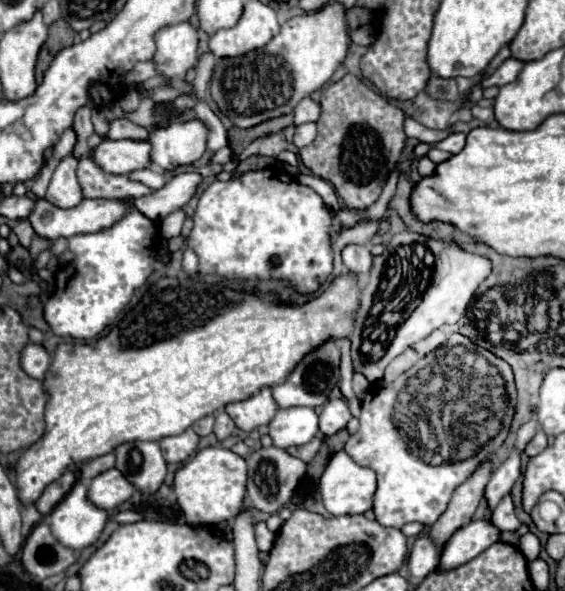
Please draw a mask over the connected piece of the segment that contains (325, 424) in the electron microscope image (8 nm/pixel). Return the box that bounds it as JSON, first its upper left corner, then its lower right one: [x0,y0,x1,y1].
[320,399,352,437]

